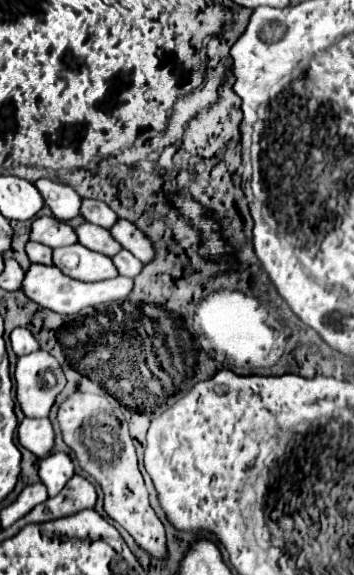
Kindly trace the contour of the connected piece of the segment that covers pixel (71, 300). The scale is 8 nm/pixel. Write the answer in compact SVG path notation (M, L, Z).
M32 264L30 270L26 272L22 288L24 288L24 294L30 300L38 302L42 308L50 308L50 310L54 310L58 314L78 314L86 306L98 306L100 302L110 302L110 300L126 298L132 292L132 288L134 288L134 280L118 276L114 280L104 280L104 282L88 284L88 282L72 280L70 276L64 276L56 266Z

